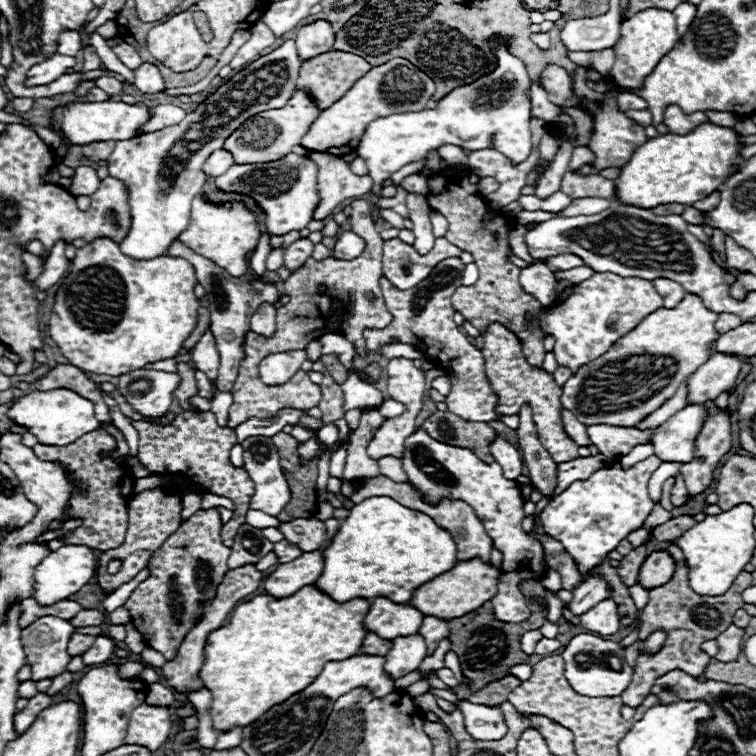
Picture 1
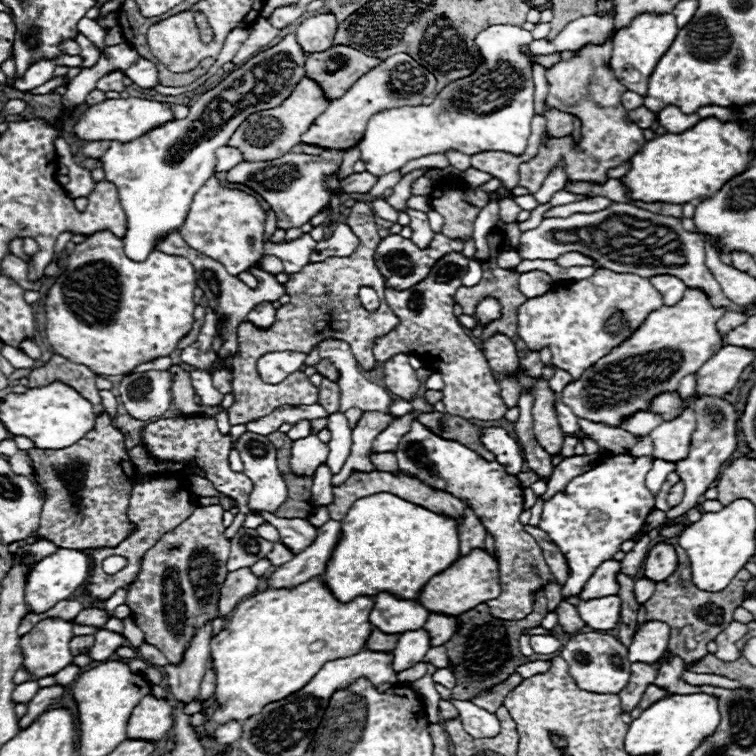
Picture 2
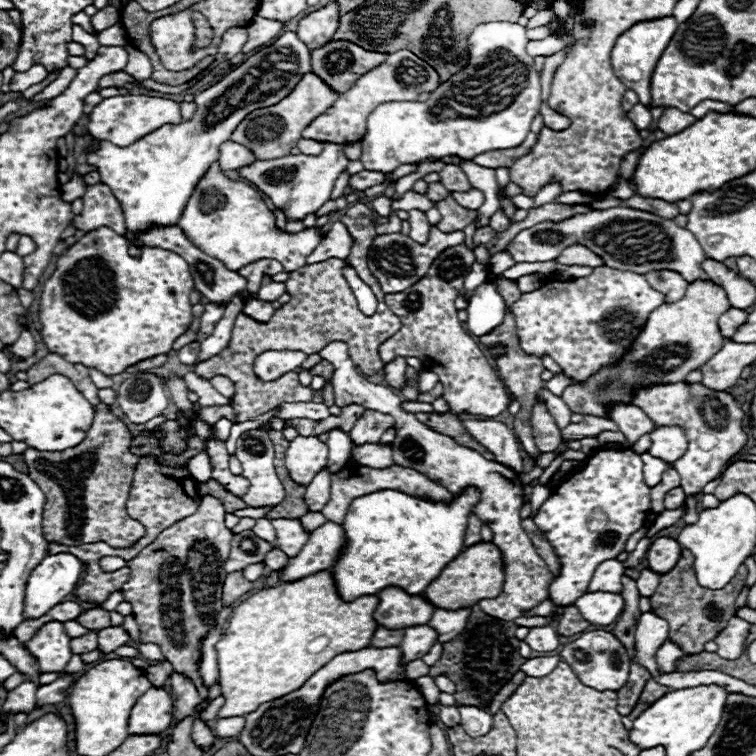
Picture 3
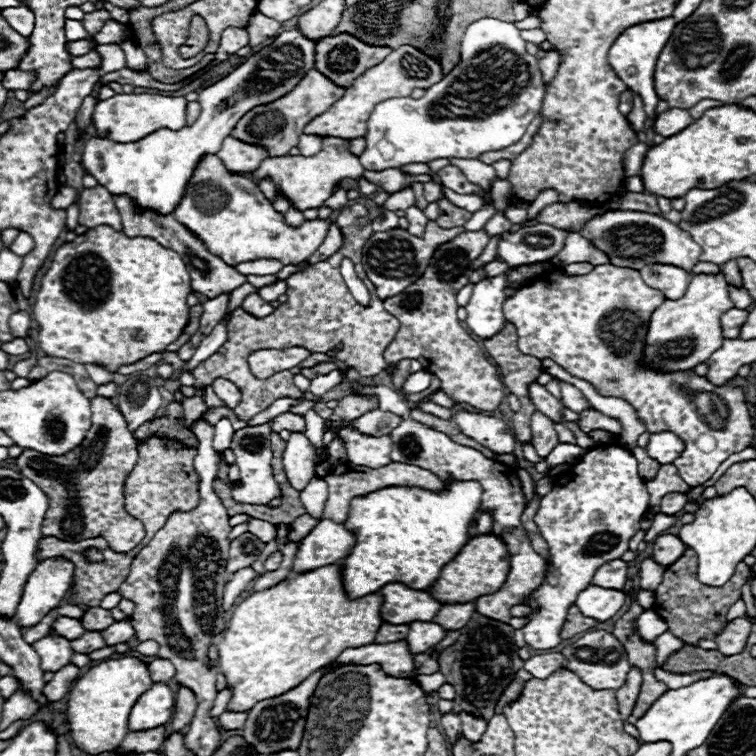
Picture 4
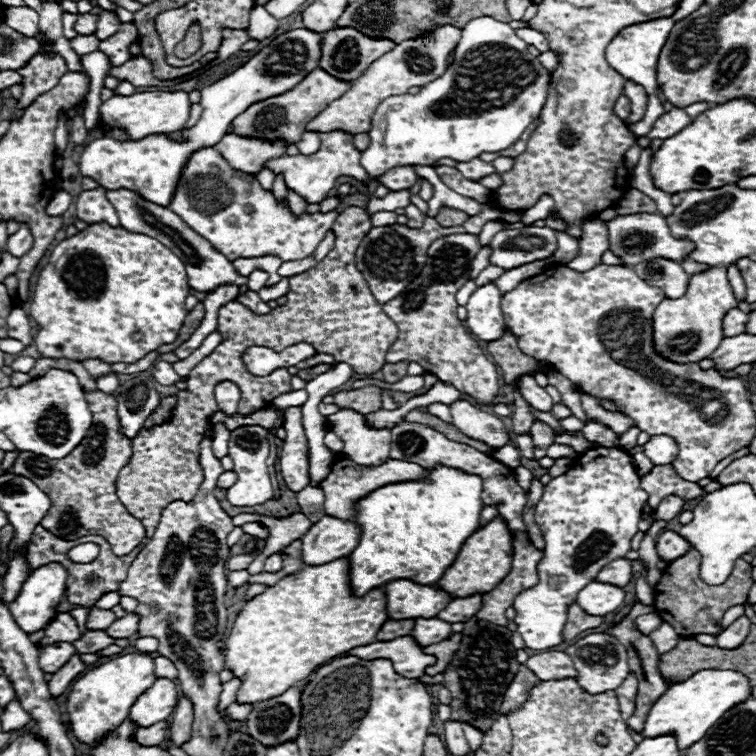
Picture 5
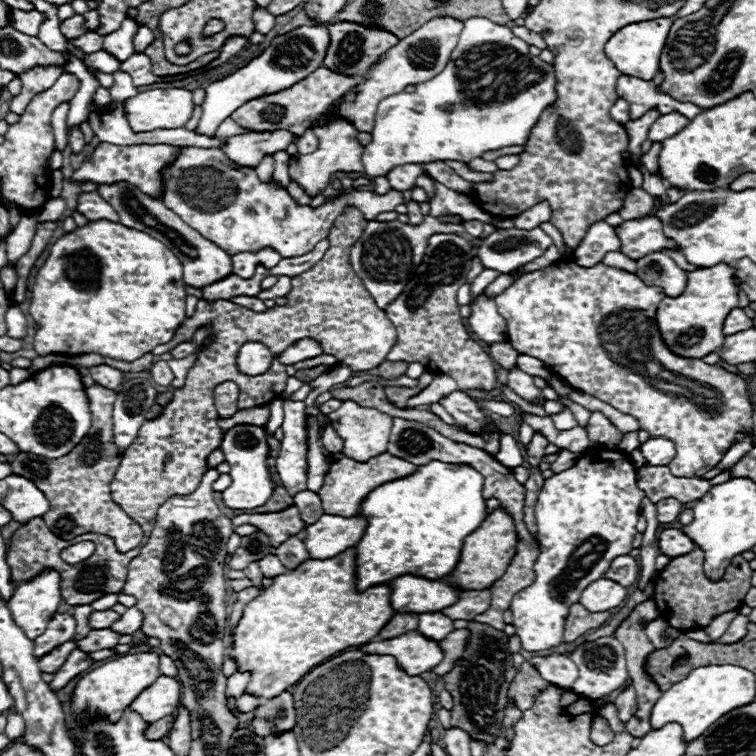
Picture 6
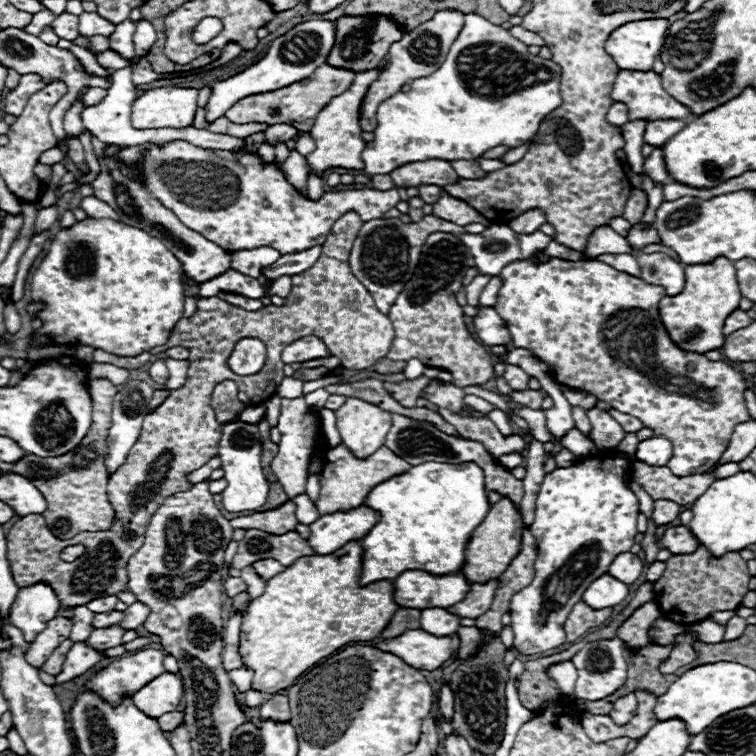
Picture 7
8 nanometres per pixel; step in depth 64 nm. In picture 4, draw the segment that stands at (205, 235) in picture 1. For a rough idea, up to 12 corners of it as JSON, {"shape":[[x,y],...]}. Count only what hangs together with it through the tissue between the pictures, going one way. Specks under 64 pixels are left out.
{"shape":[[216,154],[174,216],[226,264],[298,264],[332,218],[288,226]]}

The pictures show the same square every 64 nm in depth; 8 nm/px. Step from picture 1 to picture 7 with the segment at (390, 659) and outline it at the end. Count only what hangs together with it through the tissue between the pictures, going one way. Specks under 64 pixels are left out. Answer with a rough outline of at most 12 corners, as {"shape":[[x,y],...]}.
{"shape":[[426,608],[420,628],[448,636],[460,628],[460,616],[446,608]]}

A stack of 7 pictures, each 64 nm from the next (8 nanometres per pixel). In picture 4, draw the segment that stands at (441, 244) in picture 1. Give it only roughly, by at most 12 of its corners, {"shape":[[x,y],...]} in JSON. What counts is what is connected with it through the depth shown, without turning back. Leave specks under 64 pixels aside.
{"shape":[[428,220],[422,238],[394,228],[364,244],[362,268],[386,300],[424,274],[462,226]]}

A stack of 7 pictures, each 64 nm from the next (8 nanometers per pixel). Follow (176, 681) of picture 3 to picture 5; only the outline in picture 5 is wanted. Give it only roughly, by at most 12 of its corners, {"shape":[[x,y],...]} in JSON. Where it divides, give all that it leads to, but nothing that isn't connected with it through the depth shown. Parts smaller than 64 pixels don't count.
{"shape":[[180,696],[168,738],[182,746],[190,738],[192,704]]}

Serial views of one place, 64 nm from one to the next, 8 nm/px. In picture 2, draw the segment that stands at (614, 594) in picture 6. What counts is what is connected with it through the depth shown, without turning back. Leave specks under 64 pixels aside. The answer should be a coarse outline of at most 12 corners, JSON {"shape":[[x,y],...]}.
{"shape":[[618,596],[566,601],[594,630],[618,624],[622,606]]}

